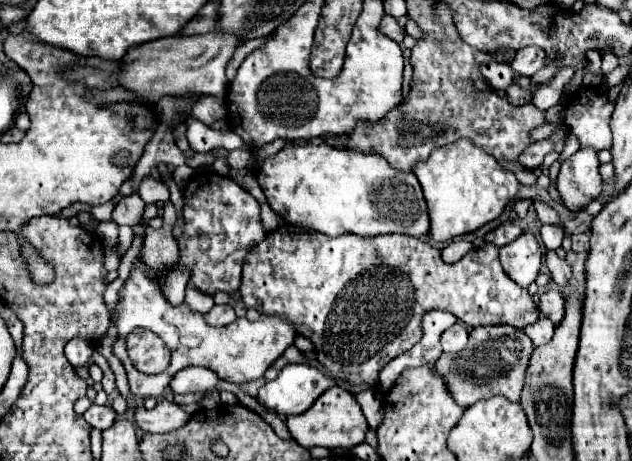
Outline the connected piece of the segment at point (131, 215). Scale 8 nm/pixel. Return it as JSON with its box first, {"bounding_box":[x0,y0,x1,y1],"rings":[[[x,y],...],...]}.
{"bounding_box":[112,192,144,226],"rings":[[[134,192],[134,194],[130,194],[130,196],[124,196],[118,204],[116,204],[116,208],[114,208],[114,212],[112,212],[112,220],[118,224],[118,226],[122,226],[122,224],[126,224],[126,226],[136,226],[140,220],[142,220],[142,212],[144,212],[144,200]]]}

